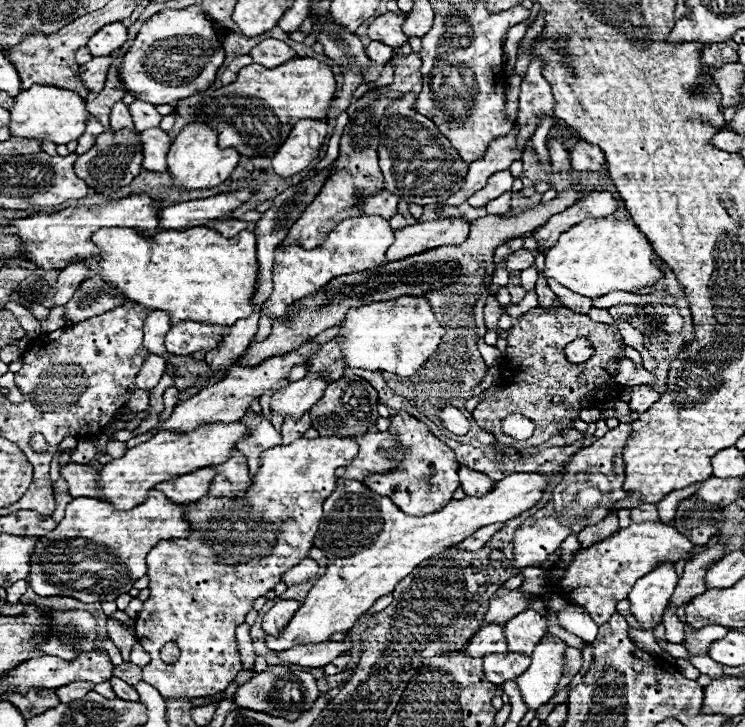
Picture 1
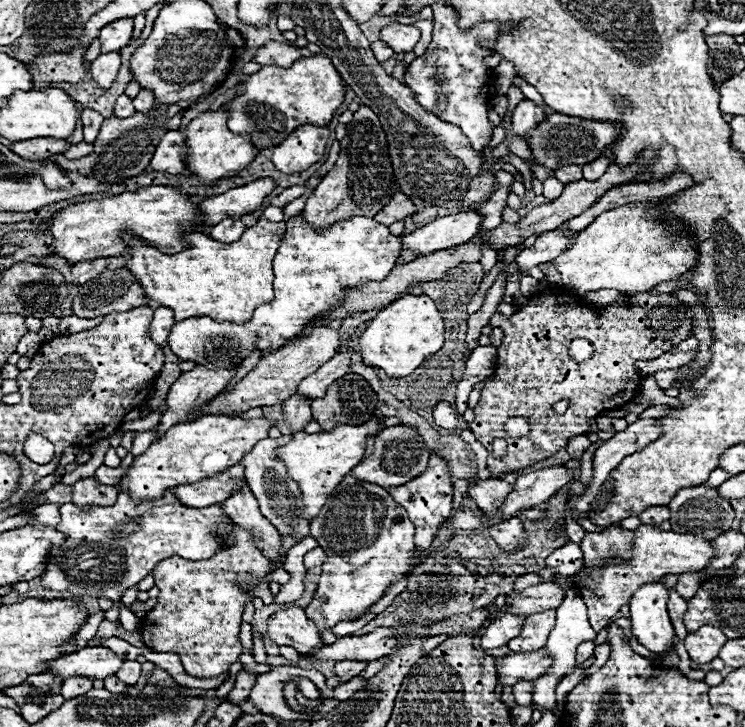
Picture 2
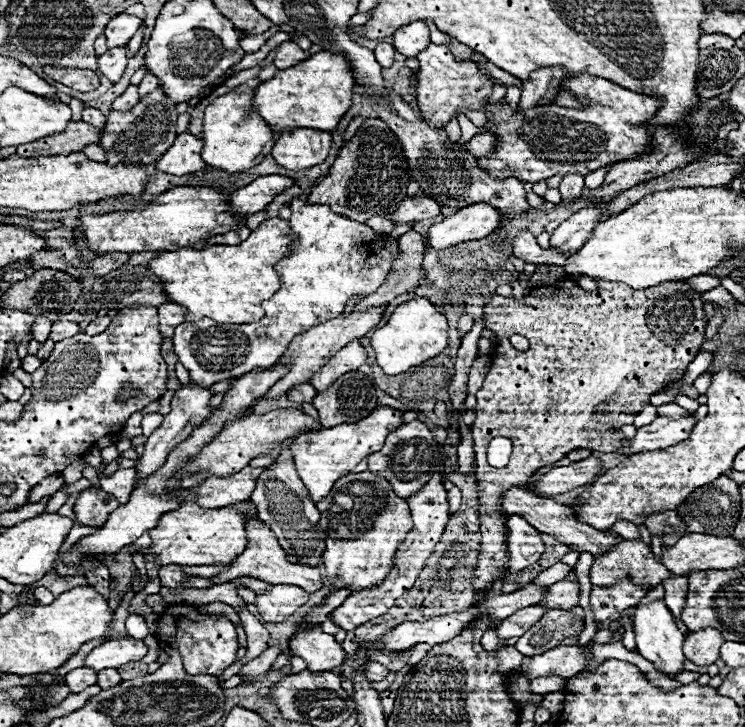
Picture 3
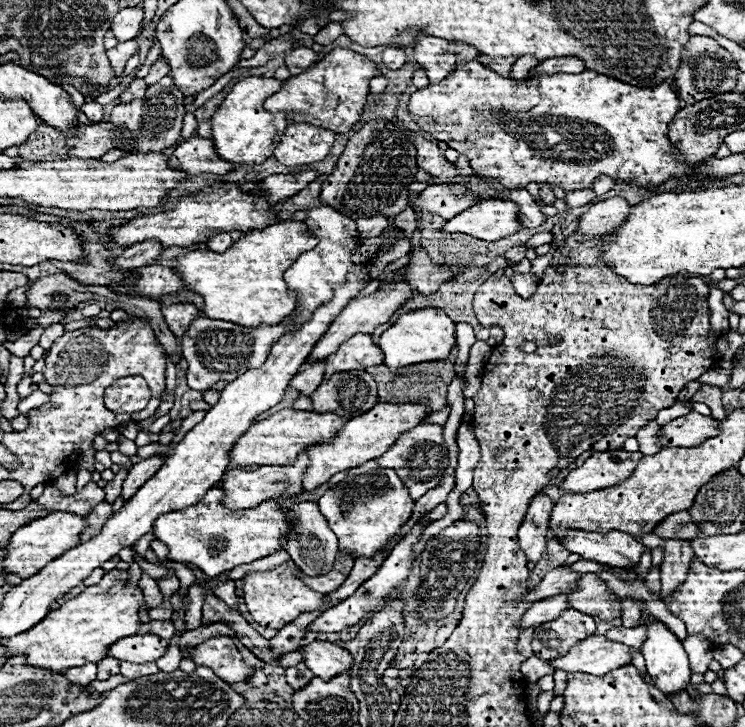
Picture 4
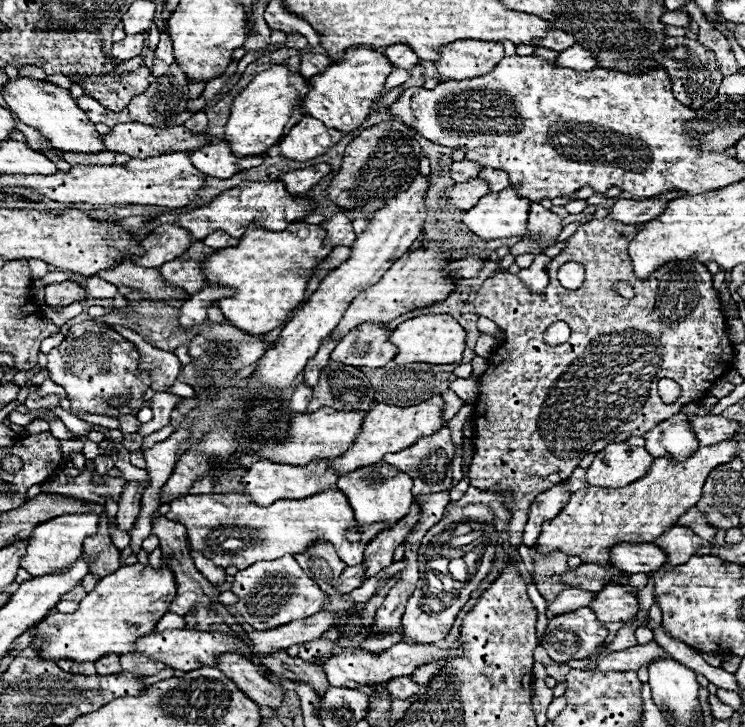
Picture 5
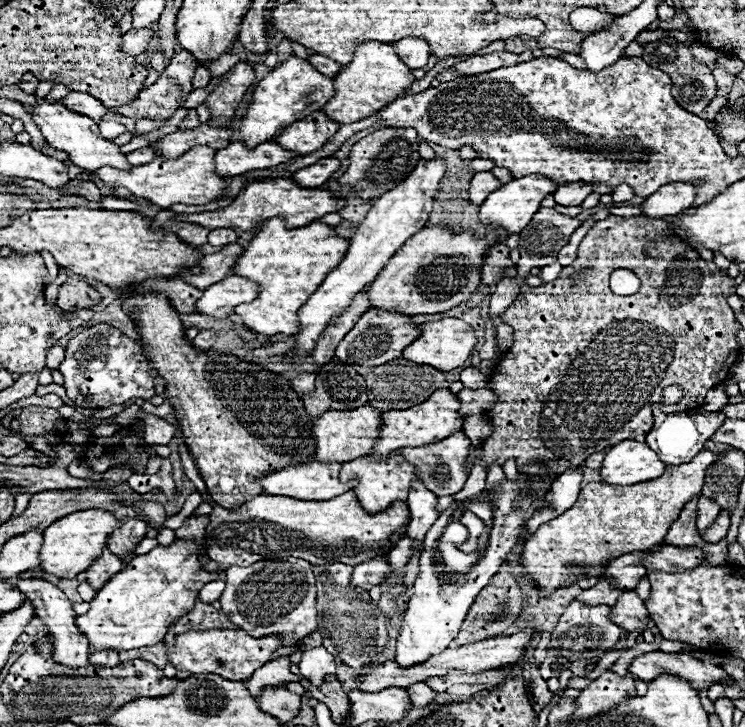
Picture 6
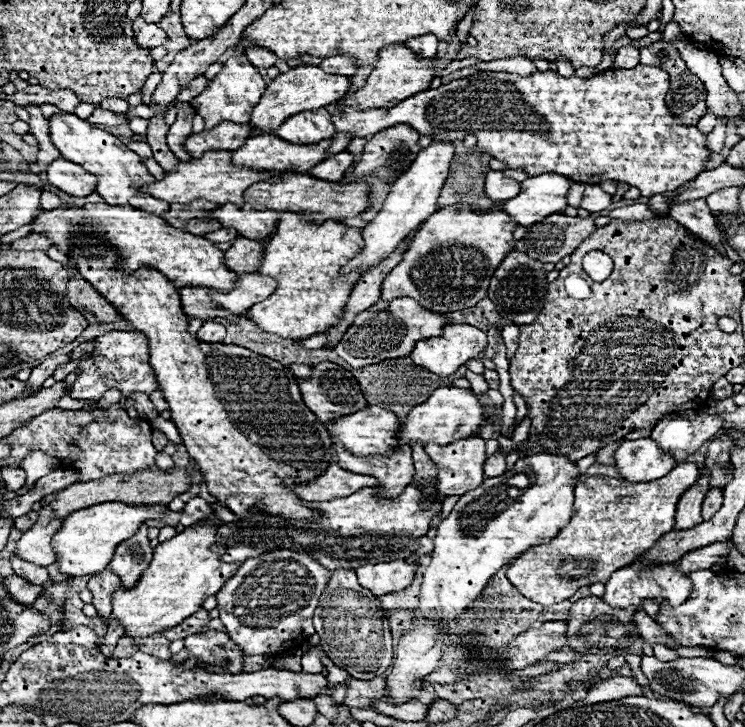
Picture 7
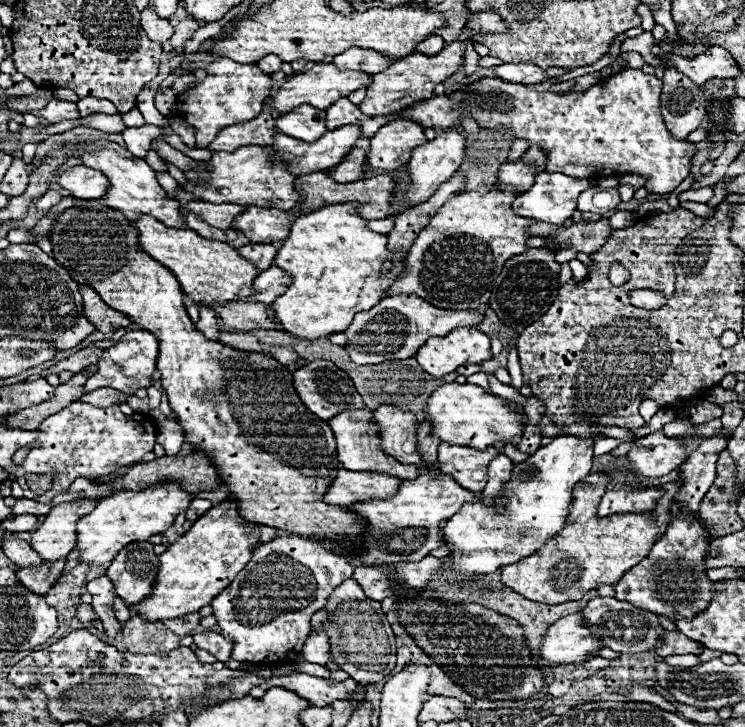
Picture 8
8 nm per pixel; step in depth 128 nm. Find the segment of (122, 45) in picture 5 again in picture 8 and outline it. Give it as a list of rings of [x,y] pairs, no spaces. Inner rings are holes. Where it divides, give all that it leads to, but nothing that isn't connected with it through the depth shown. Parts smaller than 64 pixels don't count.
[[[150,8],[142,10],[140,22],[142,22],[142,28],[146,30],[148,38],[154,42],[160,42],[160,44],[170,40],[172,32],[174,32],[174,28],[168,24],[168,20],[158,18],[158,14],[154,14],[154,10],[150,10]]]

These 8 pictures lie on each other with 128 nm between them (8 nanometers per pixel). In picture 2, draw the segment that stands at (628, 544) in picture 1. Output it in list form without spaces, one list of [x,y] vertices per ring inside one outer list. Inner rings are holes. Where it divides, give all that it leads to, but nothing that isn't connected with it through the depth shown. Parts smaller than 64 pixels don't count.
[[[650,524],[640,526],[634,532],[634,556],[628,560],[628,564],[608,564],[592,574],[580,576],[576,582],[578,588],[586,588],[580,590],[580,596],[588,606],[592,628],[598,632],[606,628],[612,622],[612,618],[622,610],[622,606],[630,604],[630,598],[636,594],[642,582],[656,582],[666,574],[686,574],[704,570],[714,558],[712,554],[714,554],[712,540],[698,538],[694,534],[662,532],[660,528]]]

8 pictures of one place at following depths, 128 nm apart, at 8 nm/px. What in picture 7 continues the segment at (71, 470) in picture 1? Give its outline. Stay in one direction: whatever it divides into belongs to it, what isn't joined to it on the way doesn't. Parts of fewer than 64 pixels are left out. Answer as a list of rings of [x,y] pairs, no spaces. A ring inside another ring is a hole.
[[[108,568],[90,578],[88,590],[94,596],[92,604],[98,610],[98,616],[102,616],[102,618],[108,618],[110,616],[110,610],[112,610],[112,594],[114,594],[114,590],[118,590],[118,586],[120,586],[120,578],[114,572],[110,572]]]

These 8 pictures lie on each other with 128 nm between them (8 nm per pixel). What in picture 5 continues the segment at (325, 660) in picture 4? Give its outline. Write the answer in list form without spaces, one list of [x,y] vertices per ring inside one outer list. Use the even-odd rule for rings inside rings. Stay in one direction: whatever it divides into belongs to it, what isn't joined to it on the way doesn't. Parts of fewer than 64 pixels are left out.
[[[398,642],[390,650],[384,650],[380,654],[370,652],[344,652],[332,656],[328,662],[322,664],[330,686],[346,686],[346,688],[360,688],[366,684],[384,684],[392,678],[400,676],[412,676],[416,668],[430,664],[430,660],[446,660],[446,658],[460,658],[462,650],[458,646],[452,648],[438,648],[438,646],[414,646],[406,642]]]

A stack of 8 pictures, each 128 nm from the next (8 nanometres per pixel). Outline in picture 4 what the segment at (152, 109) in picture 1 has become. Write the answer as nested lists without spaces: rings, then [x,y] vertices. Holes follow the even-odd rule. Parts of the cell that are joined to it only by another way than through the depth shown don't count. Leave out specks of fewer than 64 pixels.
[[[160,56],[160,58],[152,64],[152,68],[150,68],[150,72],[148,72],[148,76],[146,76],[144,80],[146,80],[148,86],[152,86],[152,84],[160,82],[160,78],[164,78],[168,72],[170,72],[170,66],[168,66],[168,62]]]

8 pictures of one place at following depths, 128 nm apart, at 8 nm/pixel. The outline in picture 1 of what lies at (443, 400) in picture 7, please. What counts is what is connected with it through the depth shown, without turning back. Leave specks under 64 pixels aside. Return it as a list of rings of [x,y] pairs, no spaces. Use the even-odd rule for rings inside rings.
[[[302,436],[292,444],[274,446],[262,454],[262,466],[258,468],[246,498],[226,500],[208,496],[202,498],[202,502],[184,506],[188,510],[186,520],[192,526],[190,538],[158,542],[148,554],[150,598],[144,602],[144,608],[134,624],[138,642],[152,658],[150,664],[142,666],[144,682],[154,686],[164,698],[202,698],[226,690],[226,686],[242,670],[236,646],[236,628],[252,610],[254,600],[272,590],[282,580],[286,570],[300,564],[308,556],[322,518],[322,504],[328,494],[334,492],[334,470],[348,466],[354,458],[354,436]],[[166,642],[176,642],[180,648],[180,660],[176,664],[164,664],[160,660],[160,648]]]

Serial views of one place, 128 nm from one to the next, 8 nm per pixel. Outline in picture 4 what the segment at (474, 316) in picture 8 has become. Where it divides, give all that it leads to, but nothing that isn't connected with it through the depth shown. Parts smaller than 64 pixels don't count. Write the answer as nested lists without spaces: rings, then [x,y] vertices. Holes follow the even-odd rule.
[[[354,334],[334,354],[330,354],[326,358],[324,376],[330,378],[332,374],[342,372],[342,370],[354,370],[354,368],[382,364],[382,360],[384,360],[384,356],[370,334]]]

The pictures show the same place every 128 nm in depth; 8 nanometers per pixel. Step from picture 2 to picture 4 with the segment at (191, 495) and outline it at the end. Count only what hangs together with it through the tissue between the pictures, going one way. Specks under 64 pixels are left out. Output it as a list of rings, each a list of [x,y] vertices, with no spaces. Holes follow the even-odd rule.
[[[300,454],[298,460],[290,466],[260,466],[258,470],[230,470],[228,474],[224,474],[224,490],[226,490],[226,500],[224,504],[228,508],[250,508],[250,506],[260,506],[262,502],[282,496],[282,494],[296,494],[296,492],[304,492],[302,486],[302,474],[306,474],[306,468],[310,464],[308,454]]]

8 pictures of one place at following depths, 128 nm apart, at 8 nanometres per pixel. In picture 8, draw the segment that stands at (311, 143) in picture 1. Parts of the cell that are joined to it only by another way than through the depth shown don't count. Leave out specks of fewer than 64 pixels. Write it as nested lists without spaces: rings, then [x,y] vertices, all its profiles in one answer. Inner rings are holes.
[[[298,106],[298,110],[278,116],[276,126],[286,136],[292,136],[304,142],[314,142],[326,132],[324,116],[326,116],[324,110],[314,110],[312,106]]]

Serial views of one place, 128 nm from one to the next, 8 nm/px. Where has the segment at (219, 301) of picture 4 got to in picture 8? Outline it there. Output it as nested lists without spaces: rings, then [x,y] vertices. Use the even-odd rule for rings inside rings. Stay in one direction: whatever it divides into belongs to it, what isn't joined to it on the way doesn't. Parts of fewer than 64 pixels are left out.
[[[336,204],[296,218],[290,236],[284,238],[284,244],[276,254],[274,266],[286,270],[292,276],[292,284],[270,306],[276,310],[276,320],[284,326],[284,330],[288,330],[298,338],[316,340],[328,334],[344,332],[346,326],[350,326],[354,314],[374,308],[384,296],[388,296],[394,278],[398,278],[398,274],[402,274],[402,270],[406,268],[406,252],[402,250],[390,252],[386,246],[388,242],[386,234],[372,232],[366,226],[366,220],[360,218],[358,206],[360,204]],[[386,260],[392,262],[392,268],[386,270],[384,276],[378,276]]]

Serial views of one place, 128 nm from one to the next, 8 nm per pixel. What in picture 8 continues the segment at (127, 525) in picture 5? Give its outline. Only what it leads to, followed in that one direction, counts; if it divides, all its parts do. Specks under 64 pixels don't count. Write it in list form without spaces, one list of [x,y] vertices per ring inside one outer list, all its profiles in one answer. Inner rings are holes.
[[[132,542],[124,546],[108,568],[108,578],[114,582],[116,594],[128,606],[142,602],[152,594],[154,578],[158,574],[158,556],[150,542]]]

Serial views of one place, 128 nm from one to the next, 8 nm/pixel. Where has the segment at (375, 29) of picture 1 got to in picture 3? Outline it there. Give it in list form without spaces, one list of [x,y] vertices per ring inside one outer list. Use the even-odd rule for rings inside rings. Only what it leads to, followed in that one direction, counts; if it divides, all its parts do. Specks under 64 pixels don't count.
[[[418,20],[398,28],[392,38],[394,38],[394,48],[398,52],[402,52],[408,58],[418,58],[418,54],[426,50],[426,46],[430,44],[430,30],[422,20]]]

